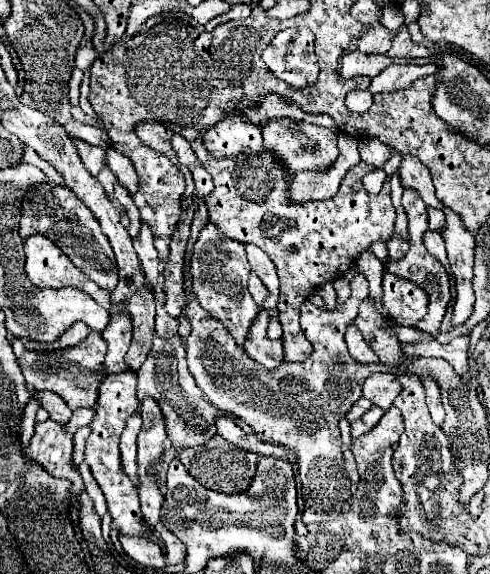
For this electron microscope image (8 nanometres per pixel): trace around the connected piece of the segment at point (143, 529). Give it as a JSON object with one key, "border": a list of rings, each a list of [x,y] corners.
{"border":[[[124,372],[124,374],[108,374],[102,378],[100,390],[98,390],[98,412],[94,420],[88,424],[90,426],[90,436],[86,438],[86,454],[84,462],[90,466],[92,476],[96,478],[98,486],[102,488],[106,502],[108,502],[108,512],[118,528],[120,534],[124,536],[140,536],[148,538],[150,542],[156,542],[162,546],[162,540],[158,532],[148,526],[140,514],[140,500],[138,500],[138,490],[134,482],[122,472],[122,462],[120,462],[120,434],[124,430],[126,418],[134,414],[138,408],[137,397],[137,374],[134,372]]]}

